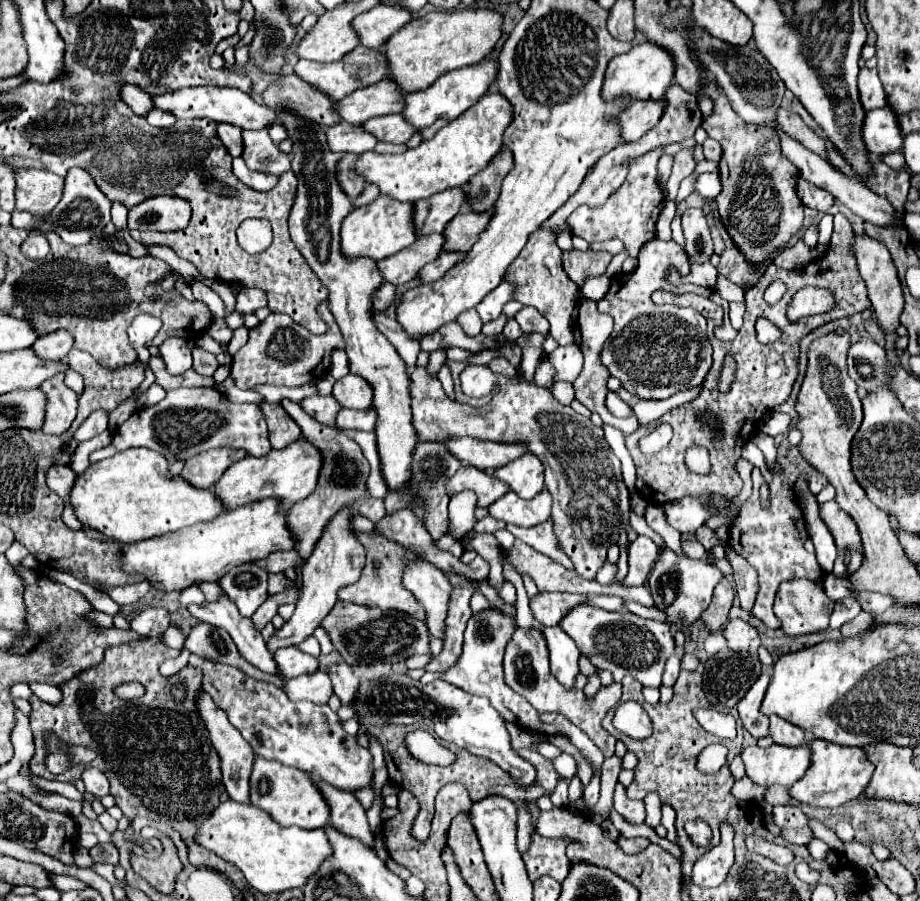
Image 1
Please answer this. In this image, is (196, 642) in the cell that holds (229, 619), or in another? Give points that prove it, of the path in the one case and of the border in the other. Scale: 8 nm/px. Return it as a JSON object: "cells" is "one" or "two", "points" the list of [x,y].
{"cells":"two","points":[[199,622],[207,622],[224,629],[235,642],[240,656],[245,661],[248,661],[248,664],[260,669],[262,672],[276,675]]}

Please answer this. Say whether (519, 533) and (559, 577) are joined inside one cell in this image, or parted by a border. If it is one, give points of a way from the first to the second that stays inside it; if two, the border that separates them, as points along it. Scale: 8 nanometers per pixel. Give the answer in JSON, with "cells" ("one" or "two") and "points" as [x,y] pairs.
{"cells":"two","points":[[516,540],[522,541],[524,544],[535,549],[535,551],[539,551],[539,553],[554,559],[563,567],[574,570]]}

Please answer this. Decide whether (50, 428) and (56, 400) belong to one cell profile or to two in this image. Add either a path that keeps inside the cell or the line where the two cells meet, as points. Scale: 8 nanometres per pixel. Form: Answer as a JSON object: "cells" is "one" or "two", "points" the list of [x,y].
{"cells":"one","points":[[53,414]]}

